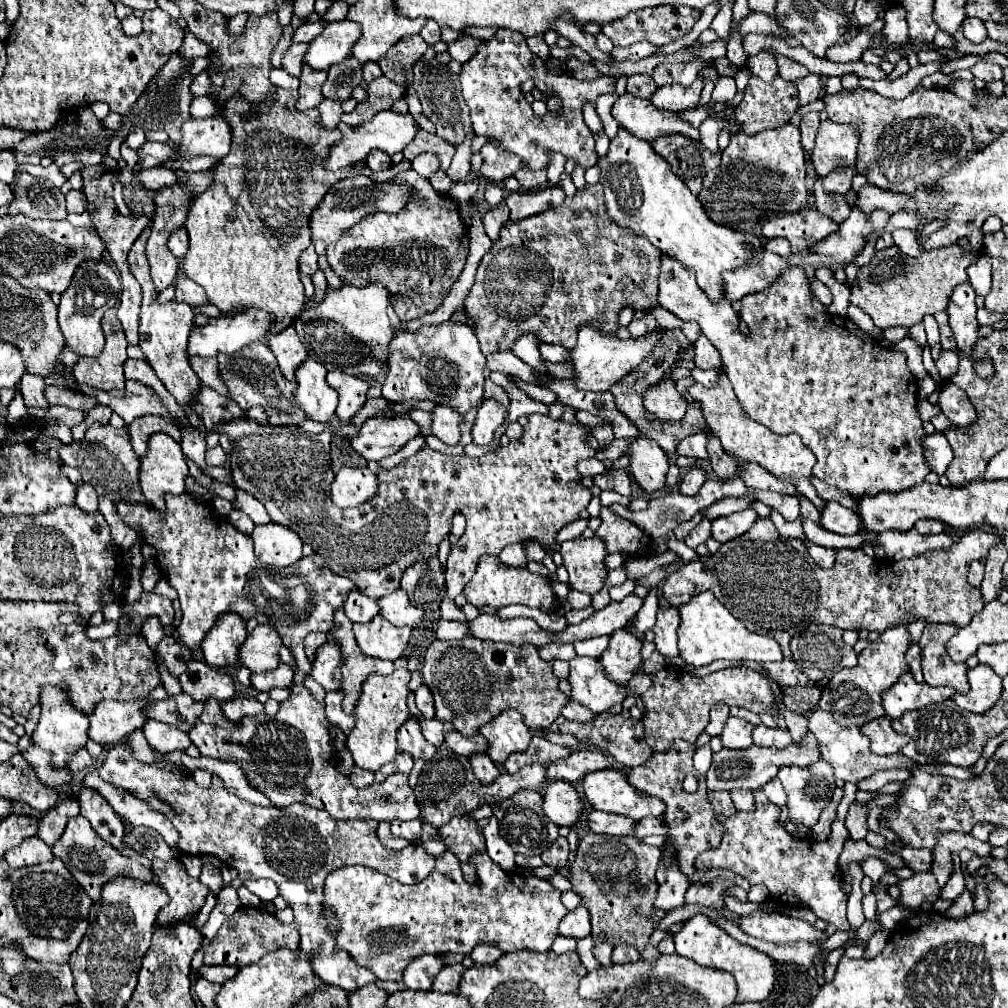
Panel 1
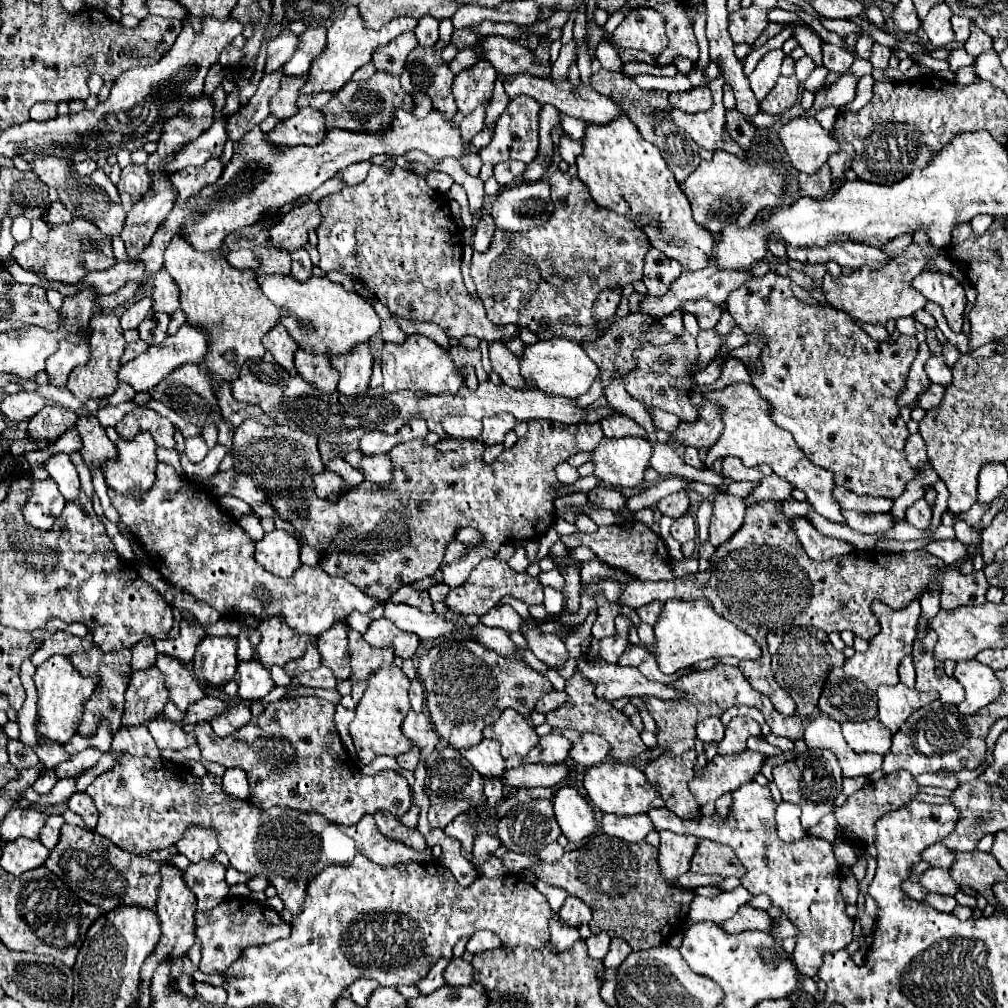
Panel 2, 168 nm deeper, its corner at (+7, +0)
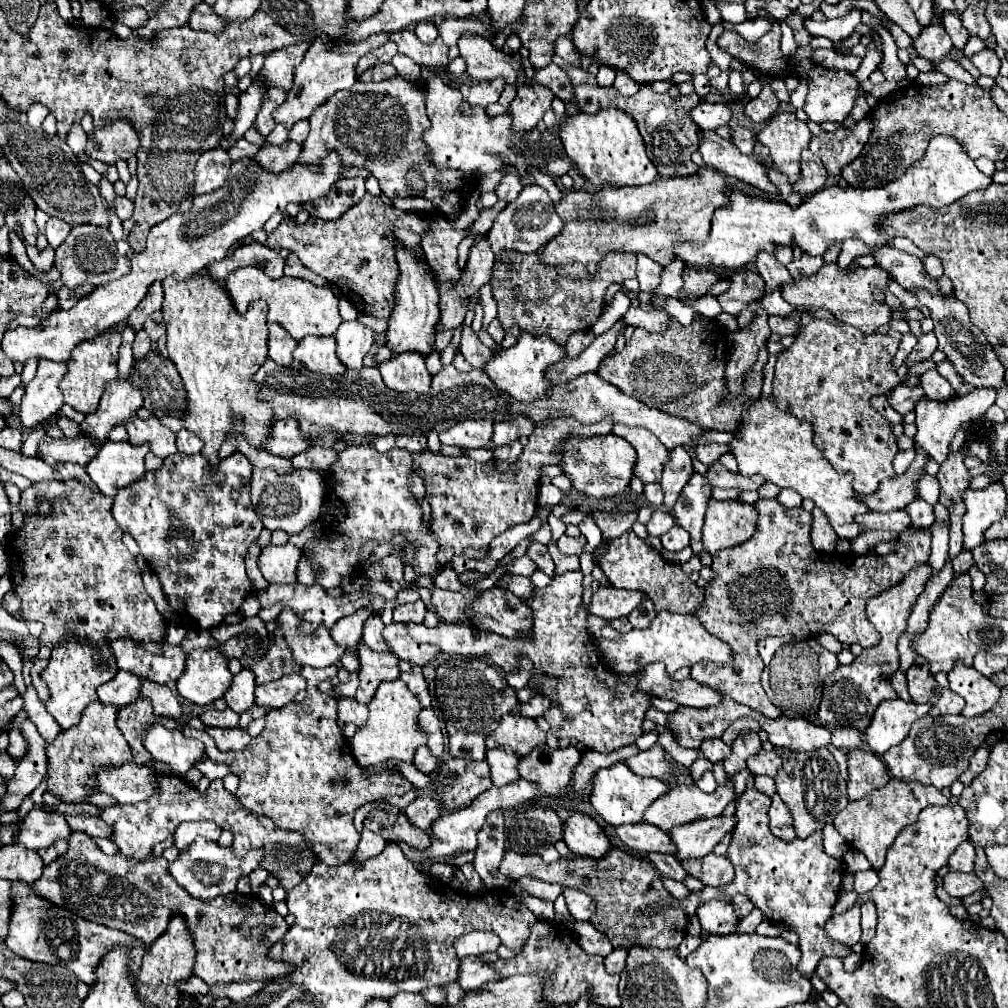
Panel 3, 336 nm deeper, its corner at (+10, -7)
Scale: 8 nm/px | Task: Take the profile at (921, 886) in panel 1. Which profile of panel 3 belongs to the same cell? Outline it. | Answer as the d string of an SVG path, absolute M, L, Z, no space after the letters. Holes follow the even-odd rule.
M949 872L943 878L943 888L957 898L963 898L967 894L973 894L983 888L981 880L975 874L963 874L963 872Z

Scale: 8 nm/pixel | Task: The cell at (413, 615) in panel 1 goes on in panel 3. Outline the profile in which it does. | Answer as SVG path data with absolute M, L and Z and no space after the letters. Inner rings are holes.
M577 570L577 572L567 572L567 574L563 574L563 576L553 576L553 584L551 584L551 586L533 592L533 597L524 601L533 611L533 628L531 628L531 638L529 638L529 640L521 640L521 638L509 640L509 638L505 638L505 636L497 636L495 632L481 632L479 628L473 628L473 626L469 626L469 624L449 624L449 622L441 622L441 624L435 626L435 628L427 628L427 626L423 626L423 624L407 624L407 628L409 628L411 638L417 640L417 642L435 644L435 646L439 646L439 648L441 648L443 652L447 652L447 654L457 654L457 656L465 656L465 658L487 658L495 668L501 668L503 672L515 672L515 670L517 670L517 660L519 660L519 656L527 656L527 658L533 662L533 676L531 676L531 680L529 680L529 686L535 688L537 694L543 694L543 696L547 696L547 698L551 700L551 714L545 714L545 720L547 720L549 726L551 726L551 734L555 734L557 738L569 738L569 740L575 738L581 746L591 748L591 750L597 750L597 752L613 752L613 750L619 750L619 748L623 748L623 746L635 744L635 740L643 734L645 712L651 708L651 698L653 698L653 696L645 696L645 692L641 692L641 690L637 688L637 676L641 676L639 672L635 672L635 674L615 674L611 668L605 668L605 664L599 660L599 656L597 656L597 652L595 652L595 638L593 638L593 636L587 632L587 628L585 628L587 612L585 612L585 608L581 606L581 602L583 602L583 600L581 600L581 594L583 594L583 586L581 586L581 584L583 584L583 572L581 572L581 570Z

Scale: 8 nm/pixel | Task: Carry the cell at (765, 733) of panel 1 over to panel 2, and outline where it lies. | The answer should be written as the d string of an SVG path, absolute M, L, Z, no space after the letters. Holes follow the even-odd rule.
M750 737L748 739L748 749L758 751L758 753L764 753L764 755L778 755L778 753L782 753L778 747L770 745L764 737Z

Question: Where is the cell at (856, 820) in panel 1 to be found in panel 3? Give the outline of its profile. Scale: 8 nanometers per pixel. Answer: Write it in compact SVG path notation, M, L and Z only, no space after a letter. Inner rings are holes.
M891 778L883 788L873 790L861 800L849 802L847 808L837 814L833 824L837 832L847 840L847 844L861 850L873 864L873 870L879 872L885 862L885 852L897 838L897 832L901 832L901 828L909 824L915 824L919 812L931 804L947 806L949 798L945 798L941 790L937 790L935 786L923 786L919 782L903 782L903 780Z

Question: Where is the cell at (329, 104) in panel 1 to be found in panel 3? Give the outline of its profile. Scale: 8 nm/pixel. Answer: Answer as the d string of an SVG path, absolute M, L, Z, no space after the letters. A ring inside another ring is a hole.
M287 140L281 146L263 146L259 150L259 154L255 154L251 160L255 164L259 164L265 172L279 174L279 172L283 172L283 170L287 170L289 166L295 164L299 152L301 152L301 146Z

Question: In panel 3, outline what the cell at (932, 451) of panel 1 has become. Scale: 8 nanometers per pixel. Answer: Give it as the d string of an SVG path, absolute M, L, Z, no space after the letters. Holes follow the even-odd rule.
M899 450L897 456L895 456L895 460L893 460L893 470L895 470L897 474L907 472L909 464L913 462L913 458L915 458L915 450Z

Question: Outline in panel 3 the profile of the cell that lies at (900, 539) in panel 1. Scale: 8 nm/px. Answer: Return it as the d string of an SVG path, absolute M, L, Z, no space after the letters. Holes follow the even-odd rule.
M961 552L955 560L953 560L953 570L955 570L955 574L963 574L963 572L969 572L969 568L973 566L973 556L971 556L971 552Z

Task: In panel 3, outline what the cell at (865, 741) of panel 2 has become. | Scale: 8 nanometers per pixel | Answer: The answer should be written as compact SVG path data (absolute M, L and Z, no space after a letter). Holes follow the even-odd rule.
M835 728L833 730L833 736L831 736L831 744L841 748L841 750L853 750L853 748L859 748L861 746L861 738L863 738L863 732L855 730L855 728Z

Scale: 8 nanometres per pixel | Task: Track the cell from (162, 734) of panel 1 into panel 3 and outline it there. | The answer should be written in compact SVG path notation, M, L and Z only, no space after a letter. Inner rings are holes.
M157 724L147 730L143 742L155 760L169 764L179 774L187 774L193 762L205 752L201 740L185 738L181 730L167 730Z

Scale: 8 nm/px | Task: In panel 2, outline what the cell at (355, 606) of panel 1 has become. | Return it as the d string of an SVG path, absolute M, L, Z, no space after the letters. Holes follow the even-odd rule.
M376 605L376 609L370 609L368 613L360 613L360 611L350 613L350 615L346 617L346 623L348 623L352 629L356 629L358 633L364 633L374 619L380 619L380 617L382 617L382 613L384 613L384 607L382 607L382 605Z

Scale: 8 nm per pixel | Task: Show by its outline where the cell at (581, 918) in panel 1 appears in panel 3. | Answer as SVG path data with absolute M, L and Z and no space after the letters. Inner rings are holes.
M563 888L563 896L565 896L567 908L569 908L569 912L575 920L589 920L593 916L595 904L585 892L581 892L577 888L575 890L573 888Z

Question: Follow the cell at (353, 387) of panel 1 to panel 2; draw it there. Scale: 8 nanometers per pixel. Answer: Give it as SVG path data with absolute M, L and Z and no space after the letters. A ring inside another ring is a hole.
M368 343L358 345L350 355L332 359L332 369L338 371L338 393L340 395L358 395L364 393L370 385L372 375L372 355Z

